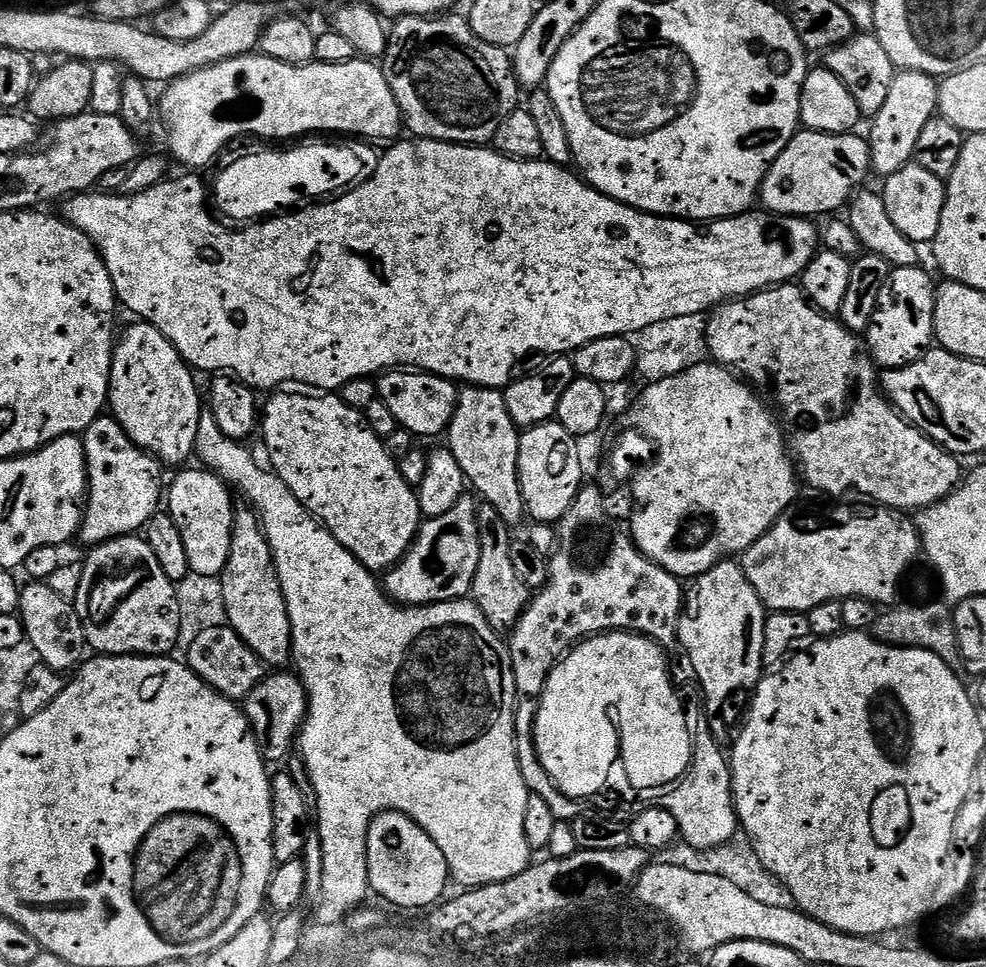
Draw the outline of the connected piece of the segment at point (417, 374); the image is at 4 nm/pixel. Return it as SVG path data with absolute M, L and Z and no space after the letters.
M389 370L379 377L378 398L390 406L399 427L412 433L413 437L436 436L447 433L448 423L454 418L458 388L443 376L433 376L419 370Z

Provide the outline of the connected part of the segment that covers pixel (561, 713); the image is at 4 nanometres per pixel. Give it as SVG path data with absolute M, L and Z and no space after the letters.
M601 632L594 636L589 636L580 641L571 652L568 652L563 659L556 664L556 669L548 675L546 686L542 690L540 699L536 706L536 726L532 729L532 737L535 740L536 749L541 752L544 764L548 765L548 771L552 772L564 792L572 795L583 795L595 792L604 784L604 778L610 770L610 764L622 752L622 758L628 758L630 776L638 786L652 786L660 784L674 778L674 776L688 773L688 767L692 765L692 733L690 720L684 710L684 704L680 700L676 688L672 685L672 676L668 668L668 660L665 652L655 644L652 636L642 636L639 632Z

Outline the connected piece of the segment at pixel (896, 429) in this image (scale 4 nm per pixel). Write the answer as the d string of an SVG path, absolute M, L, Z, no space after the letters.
M789 282L787 284L781 284L774 288L766 288L763 292L753 292L751 296L746 296L743 298L737 298L734 300L727 301L713 309L711 309L710 315L707 317L708 319L708 331L707 331L707 342L708 342L708 351L709 353L715 354L714 360L717 364L723 364L725 368L739 374L753 389L761 390L760 388L769 388L770 391L776 392L776 404L775 407L779 409L781 408L784 411L784 416L789 420L790 423L796 424L796 429L793 432L790 432L790 448L794 453L795 463L798 465L799 471L802 473L802 480L809 484L812 488L817 488L820 492L857 492L860 496L869 496L872 499L872 502L875 502L877 505L883 506L885 508L891 508L893 510L908 510L904 508L912 508L911 510L919 510L921 508L928 508L932 504L936 504L940 500L946 499L951 492L957 488L962 483L962 472L960 476L960 464L961 461L957 459L957 457L953 456L952 453L948 452L945 448L943 448L940 444L934 443L931 438L928 437L926 433L922 430L918 430L914 427L904 417L901 412L897 408L892 407L891 400L888 399L887 395L878 387L878 368L874 363L871 355L866 351L865 345L862 343L861 337L857 335L857 333L851 332L845 324L840 323L839 319L835 315L821 312L819 308L813 306L811 302L809 302L804 294L804 289L797 286L795 283Z

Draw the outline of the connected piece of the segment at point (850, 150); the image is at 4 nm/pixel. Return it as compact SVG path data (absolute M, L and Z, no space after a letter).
M807 130L797 131L796 136L778 154L778 158L770 166L766 178L760 187L759 203L767 211L778 216L802 216L805 218L827 217L845 207L856 195L860 184L872 172L872 159L868 149L868 141L860 134L843 132L842 134L826 134L825 132L809 132Z

